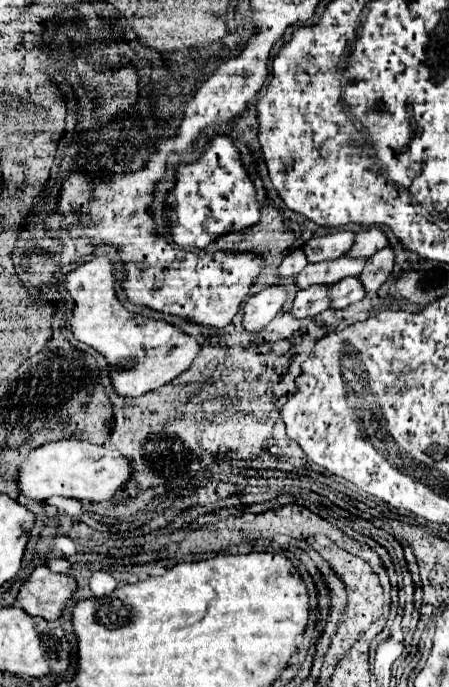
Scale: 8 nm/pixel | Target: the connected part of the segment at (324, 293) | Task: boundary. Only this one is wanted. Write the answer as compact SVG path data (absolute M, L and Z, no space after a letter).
M310 285L306 289L300 289L294 303L292 303L292 315L298 319L314 317L330 307L330 285Z

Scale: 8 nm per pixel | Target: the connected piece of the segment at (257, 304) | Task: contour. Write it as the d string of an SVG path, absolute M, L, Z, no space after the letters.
M268 285L262 291L254 293L244 305L244 327L248 331L264 329L282 309L288 297L286 285Z

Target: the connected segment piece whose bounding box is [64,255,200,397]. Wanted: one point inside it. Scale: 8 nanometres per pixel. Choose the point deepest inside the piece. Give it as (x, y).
(143, 354)

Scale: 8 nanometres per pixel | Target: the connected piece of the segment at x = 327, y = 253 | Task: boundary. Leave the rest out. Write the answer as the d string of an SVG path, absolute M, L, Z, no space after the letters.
M336 231L322 237L312 237L310 241L304 243L306 257L310 263L320 263L346 255L354 243L354 237L356 237L354 231Z

